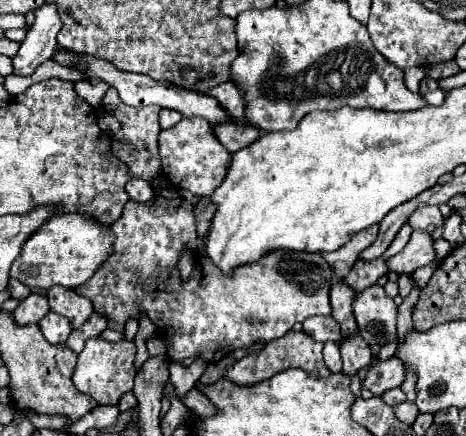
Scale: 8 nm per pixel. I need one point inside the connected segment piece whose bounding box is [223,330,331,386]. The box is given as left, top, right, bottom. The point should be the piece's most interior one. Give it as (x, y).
(294, 350)

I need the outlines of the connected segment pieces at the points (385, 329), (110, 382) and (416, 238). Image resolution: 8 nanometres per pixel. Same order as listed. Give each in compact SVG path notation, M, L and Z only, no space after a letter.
M369 286L355 296L353 312L367 344L385 346L397 338L397 306L381 286Z
M97 336L85 342L85 348L79 354L73 372L73 384L77 386L77 390L89 394L99 404L117 404L119 398L133 388L133 376L135 376L135 344L129 340L107 342Z
M413 232L411 240L407 242L407 246L385 260L387 270L397 272L397 274L411 274L417 268L429 264L435 258L435 250L433 250L433 238L427 232Z

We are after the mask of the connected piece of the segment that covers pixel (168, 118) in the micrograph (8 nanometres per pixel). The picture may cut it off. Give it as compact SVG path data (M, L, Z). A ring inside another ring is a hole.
M161 110L161 114L159 114L159 124L161 124L161 128L171 128L171 126L175 126L181 118L183 118L183 116L181 116L179 112Z

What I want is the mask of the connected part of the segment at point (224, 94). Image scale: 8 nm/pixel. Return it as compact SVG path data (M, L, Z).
M233 80L209 90L209 96L213 96L231 118L241 120L245 116L245 96L241 96L241 90L233 84Z

